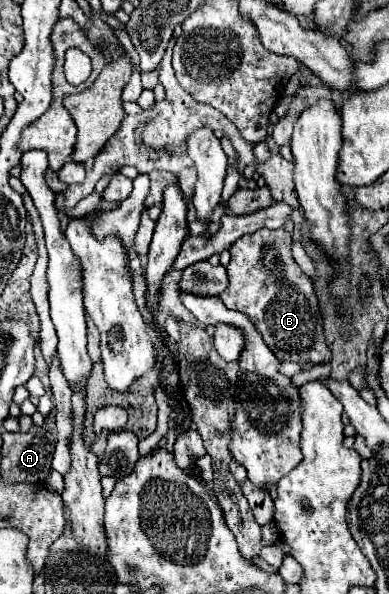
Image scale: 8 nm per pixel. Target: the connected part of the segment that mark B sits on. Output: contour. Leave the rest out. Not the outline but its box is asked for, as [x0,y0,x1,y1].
[221,228,331,364]

